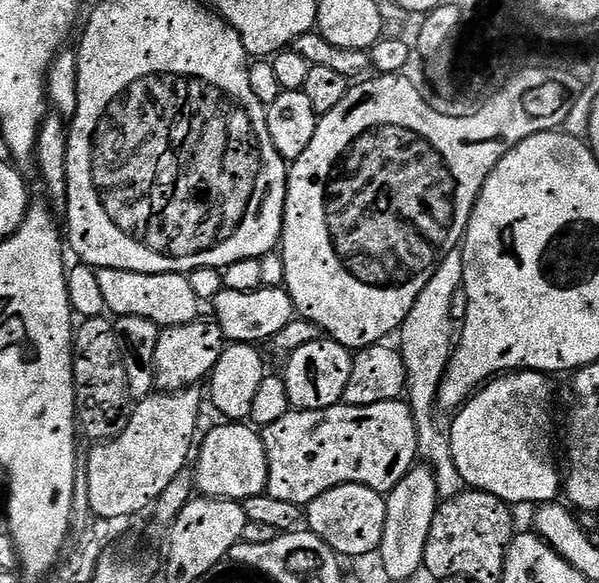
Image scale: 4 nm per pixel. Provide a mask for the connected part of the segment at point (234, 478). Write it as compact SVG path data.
M248 424L222 425L226 426L214 427L205 436L204 443L203 438L199 443L194 458L194 486L205 498L228 498L242 504L250 496L258 496L268 489L268 457L264 439Z

